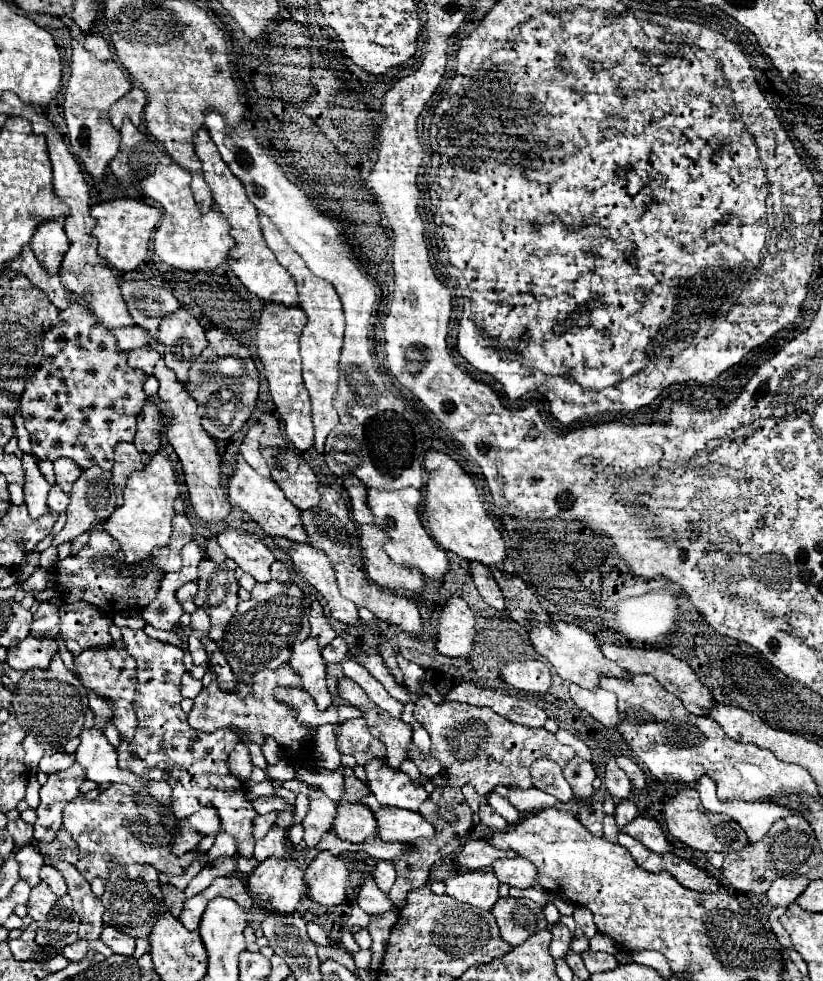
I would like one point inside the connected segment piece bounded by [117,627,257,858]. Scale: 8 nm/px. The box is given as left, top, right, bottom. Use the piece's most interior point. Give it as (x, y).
(165, 747)

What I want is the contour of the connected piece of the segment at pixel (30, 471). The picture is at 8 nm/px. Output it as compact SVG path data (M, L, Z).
M25 452L21 456L21 462L23 462L23 470L25 470L25 486L23 486L25 504L29 508L29 514L33 518L39 518L49 510L45 500L47 500L47 492L49 492L51 484L47 484L47 480L39 472L39 462L35 460L35 456L31 452Z

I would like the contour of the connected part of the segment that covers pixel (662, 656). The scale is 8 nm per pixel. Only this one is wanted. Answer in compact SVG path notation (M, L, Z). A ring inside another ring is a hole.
M599 642L599 648L601 652L605 654L605 658L617 662L623 670L627 672L635 672L635 674L651 674L655 680L659 680L659 684L663 684L663 688L667 688L671 694L675 694L683 704L685 708L691 712L691 714L699 714L703 716L705 710L709 710L715 700L713 700L713 694L697 680L695 672L691 670L691 666L663 650L657 650L657 648L651 648L651 650L643 650L643 648L625 648L625 646L615 646L615 644L605 644L605 642Z

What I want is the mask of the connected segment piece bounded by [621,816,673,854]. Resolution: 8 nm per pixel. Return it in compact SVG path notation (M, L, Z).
M639 816L635 820L631 820L631 824L627 824L627 828L621 828L625 834L629 834L631 838L639 840L645 848L649 848L651 852L673 852L673 846L663 830L663 826L647 816Z

